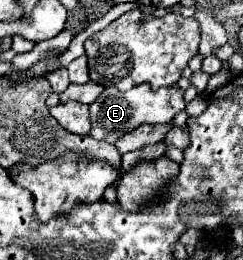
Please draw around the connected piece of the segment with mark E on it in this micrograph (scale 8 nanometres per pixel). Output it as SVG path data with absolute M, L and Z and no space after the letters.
M142 83L142 85L138 85L126 93L114 89L114 87L106 87L102 91L102 97L98 97L98 101L94 101L90 105L90 123L92 123L90 137L102 139L102 141L114 145L122 135L130 133L132 129L136 129L144 123L150 123L150 125L172 123L174 115L178 111L182 111L184 107L186 107L186 103L182 99L182 91L178 89L178 85L152 91L150 85Z

